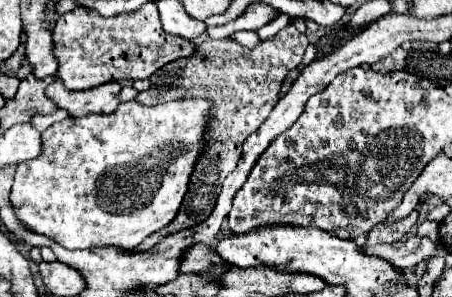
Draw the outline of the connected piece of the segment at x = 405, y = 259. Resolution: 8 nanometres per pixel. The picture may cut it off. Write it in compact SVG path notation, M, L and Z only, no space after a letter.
M411 237L405 241L397 241L393 245L375 245L375 247L363 247L367 253L375 253L379 257L387 257L395 267L407 271L421 262L422 259L433 254L436 244L430 239L421 239L421 237Z

